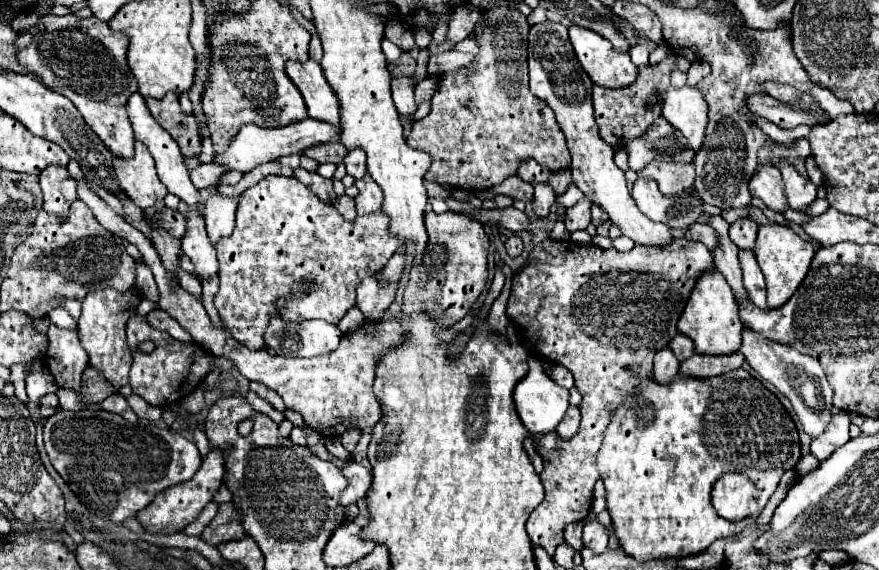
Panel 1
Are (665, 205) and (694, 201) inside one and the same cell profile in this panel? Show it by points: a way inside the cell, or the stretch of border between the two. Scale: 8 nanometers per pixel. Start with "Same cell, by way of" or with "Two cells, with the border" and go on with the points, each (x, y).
Same cell, by way of (679, 200)

